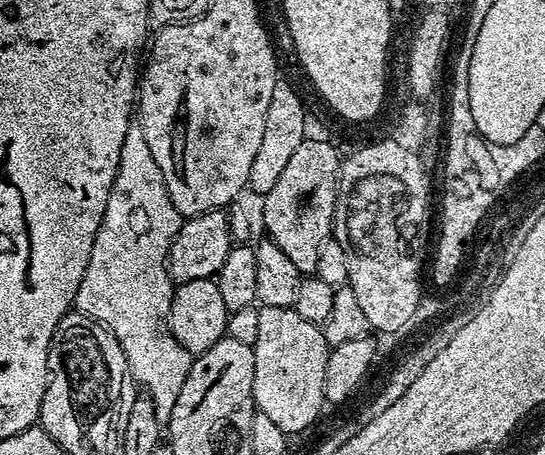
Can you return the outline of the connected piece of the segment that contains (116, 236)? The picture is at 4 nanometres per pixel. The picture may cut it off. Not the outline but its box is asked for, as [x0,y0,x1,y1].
[74,127,194,422]

